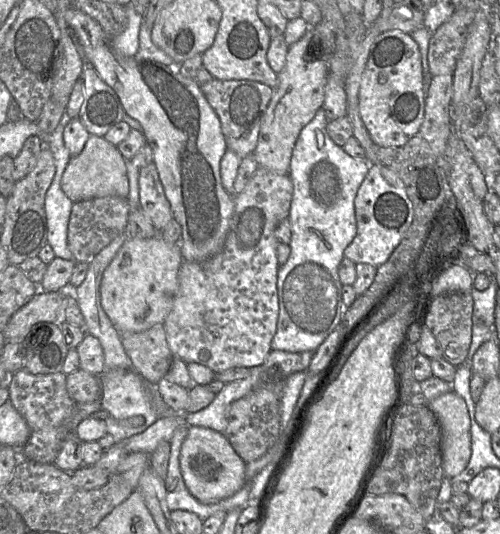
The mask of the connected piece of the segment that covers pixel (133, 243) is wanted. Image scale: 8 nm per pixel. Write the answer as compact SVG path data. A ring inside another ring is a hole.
M160 234L152 238L127 238L105 269L100 285L101 306L119 333L141 332L163 324L178 291L178 272L183 261L179 244L164 241Z

